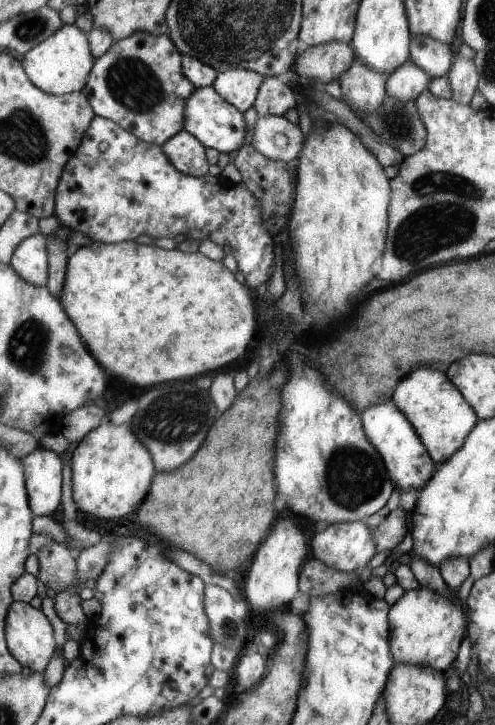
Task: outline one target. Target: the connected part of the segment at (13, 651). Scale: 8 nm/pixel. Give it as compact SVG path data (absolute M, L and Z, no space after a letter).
M12 601L4 629L9 654L23 668L29 668L30 672L43 672L47 662L51 660L51 656L55 654L55 638L53 638L53 630L51 630L49 620L39 612L39 609L31 608L29 603Z

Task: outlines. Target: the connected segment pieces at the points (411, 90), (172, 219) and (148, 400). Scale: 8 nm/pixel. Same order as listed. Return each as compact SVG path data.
M411 56L405 60L404 64L397 66L392 74L389 74L385 81L385 94L391 98L397 98L399 102L407 102L427 89L431 76L411 62Z
M94 116L92 122L89 122L76 153L65 162L56 185L55 204L53 215L60 225L85 234L92 242L109 244L133 240L140 234L147 234L152 239L188 239L199 243L211 240L217 246L227 246L235 261L235 270L239 270L246 285L256 291L266 286L275 266L273 249L276 239L265 232L257 198L242 182L233 184L231 188L229 181L221 180L220 175L193 177L183 174L169 162L160 146L143 142L136 135L123 130L116 122L101 116Z
M177 380L145 390L137 402L133 418L128 422L139 444L151 454L155 472L171 472L195 454L199 442L205 438L213 420L215 408L209 394L205 390L193 388L193 384L189 382Z

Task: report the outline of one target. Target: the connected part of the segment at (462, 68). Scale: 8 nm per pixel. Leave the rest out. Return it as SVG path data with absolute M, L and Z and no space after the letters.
M455 52L446 76L451 90L450 99L457 104L469 105L479 78L471 59L461 58Z

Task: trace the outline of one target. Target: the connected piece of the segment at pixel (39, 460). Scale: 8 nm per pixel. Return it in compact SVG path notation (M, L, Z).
M40 444L20 458L25 475L28 505L32 514L49 516L59 506L61 494L61 460L55 452Z

